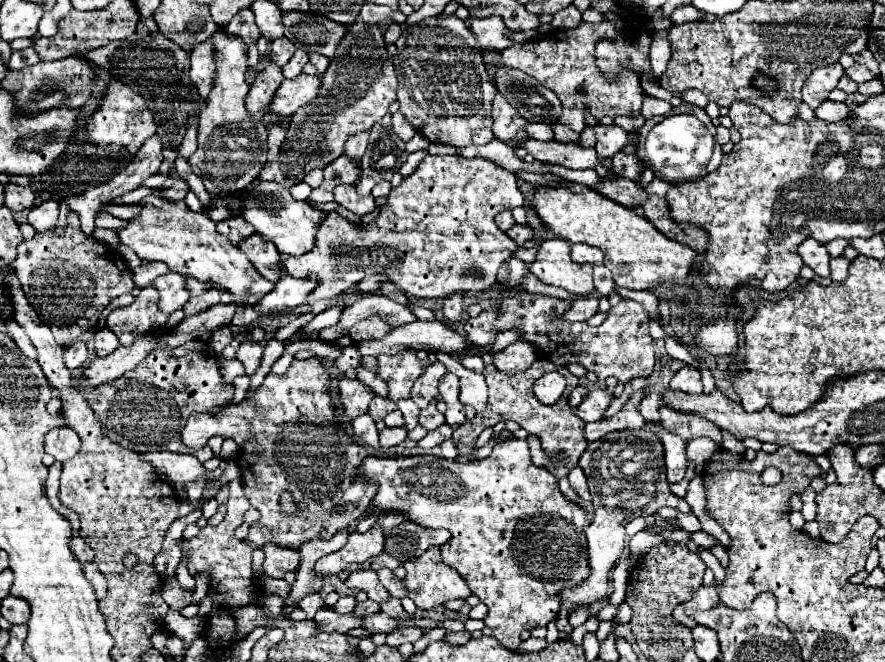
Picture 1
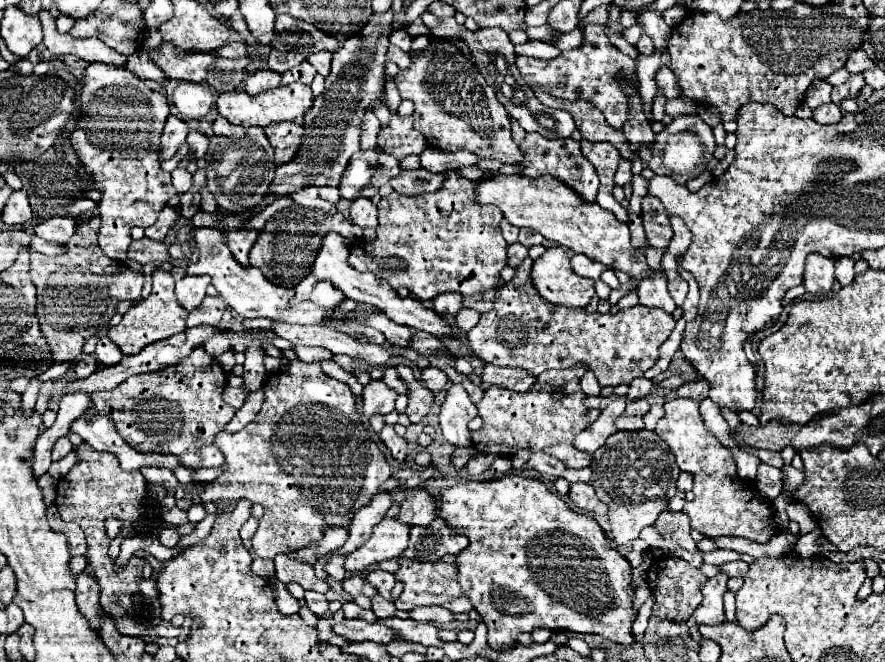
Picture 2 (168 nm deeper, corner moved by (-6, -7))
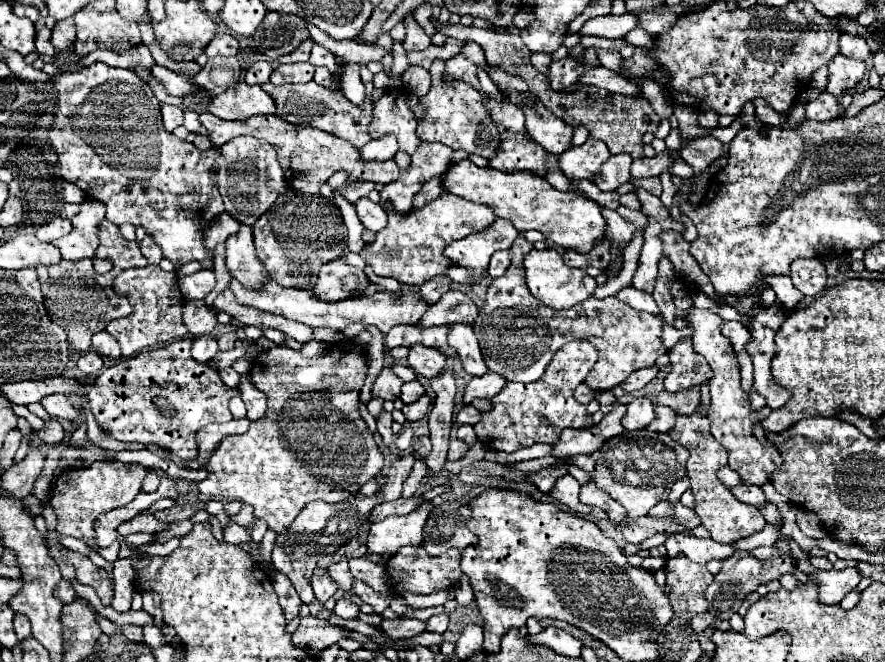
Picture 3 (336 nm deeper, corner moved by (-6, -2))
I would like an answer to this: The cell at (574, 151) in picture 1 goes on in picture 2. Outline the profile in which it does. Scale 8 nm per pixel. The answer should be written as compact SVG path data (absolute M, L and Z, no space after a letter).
M437 41L419 53L411 53L411 67L399 71L393 81L401 97L415 103L415 129L423 133L431 147L443 151L467 149L481 159L501 159L503 163L523 161L523 151L509 131L507 109L497 101L493 87L487 85L477 65L455 43Z

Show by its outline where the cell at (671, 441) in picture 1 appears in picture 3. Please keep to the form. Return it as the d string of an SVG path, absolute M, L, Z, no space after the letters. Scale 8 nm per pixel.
M665 500L665 502L659 502L647 516L651 516L651 518L669 518L671 514L673 514L673 504L669 500Z

